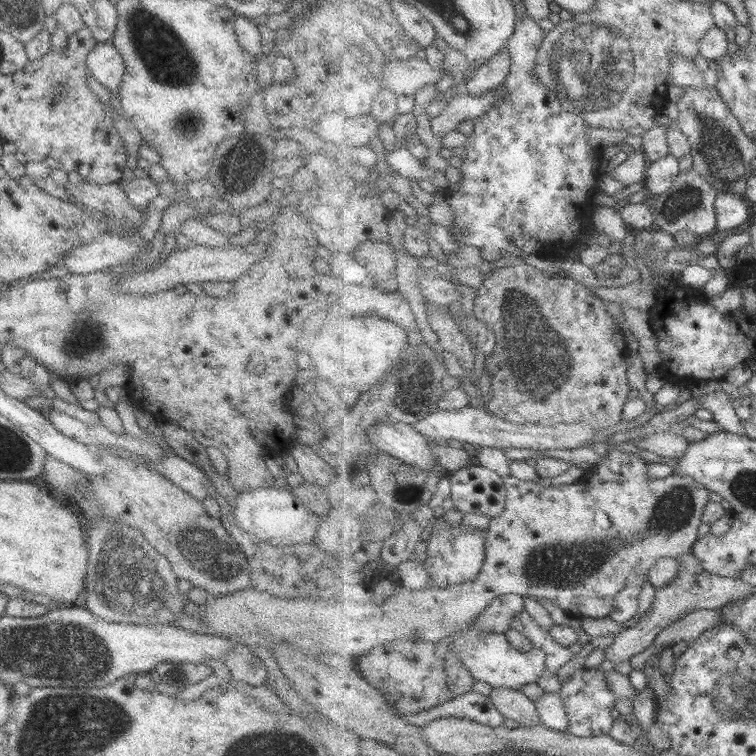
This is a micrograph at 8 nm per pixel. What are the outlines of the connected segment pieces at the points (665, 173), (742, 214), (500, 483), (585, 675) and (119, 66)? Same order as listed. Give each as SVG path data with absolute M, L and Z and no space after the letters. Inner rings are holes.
M671 154L657 162L648 163L644 174L648 196L663 194L675 182L679 173L679 160Z
M728 192L718 193L715 206L720 231L744 228L750 223L754 211L743 196Z
M478 464L452 472L450 497L462 513L487 514L492 519L506 507L504 478Z
M599 666L586 669L581 668L565 683L562 684L560 695L566 706L567 719L569 719L568 732L578 737L598 737L608 735L613 728L613 708L617 704L617 697L607 684L607 671Z
M96 41L96 45L87 55L85 66L88 75L95 79L96 84L117 93L123 77L124 64L118 50L109 41Z

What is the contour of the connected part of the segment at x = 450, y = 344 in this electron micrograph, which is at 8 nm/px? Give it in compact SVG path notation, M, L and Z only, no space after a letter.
M429 306L427 321L439 338L440 348L453 354L463 370L471 370L475 366L475 354L471 340L460 329L460 324L449 314Z

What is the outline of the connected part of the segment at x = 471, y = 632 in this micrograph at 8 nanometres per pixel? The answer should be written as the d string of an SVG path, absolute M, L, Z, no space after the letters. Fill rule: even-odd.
M477 619L466 629L452 632L449 651L454 652L462 660L465 668L481 682L494 688L510 688L517 690L525 684L537 682L537 678L546 669L547 653L539 648L531 648L527 652L515 650L507 636L503 633L482 633L476 625Z

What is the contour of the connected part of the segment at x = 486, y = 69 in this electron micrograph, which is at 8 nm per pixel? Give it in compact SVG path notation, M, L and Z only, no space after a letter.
M506 49L491 57L484 65L473 72L473 77L465 80L462 91L471 95L482 95L490 90L497 90L507 81L511 67L512 54Z

